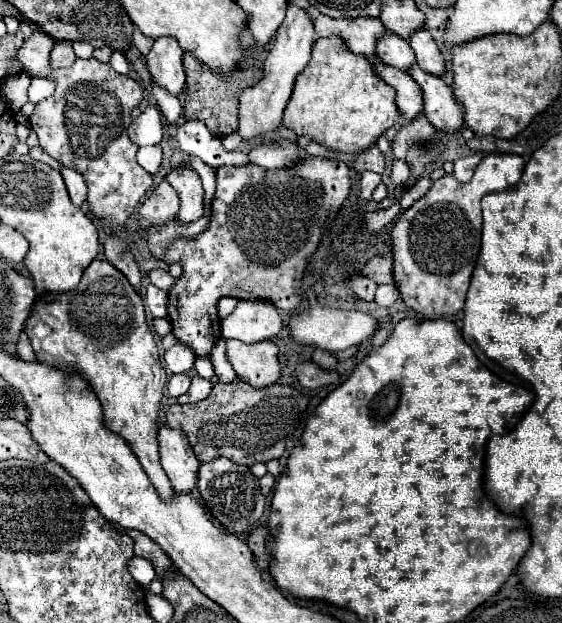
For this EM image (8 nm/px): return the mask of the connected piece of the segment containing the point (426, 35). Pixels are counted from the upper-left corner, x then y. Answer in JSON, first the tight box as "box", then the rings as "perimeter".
{"box":[409,29,447,77],"perimeter":[[[425,29],[417,31],[409,39],[409,45],[411,45],[411,49],[417,55],[417,65],[423,71],[427,71],[431,75],[437,75],[437,77],[443,77],[443,73],[447,71],[445,59],[443,59],[443,55],[441,55],[441,51],[439,51],[439,47],[433,41],[433,37],[431,37],[429,31],[425,31]]]}

